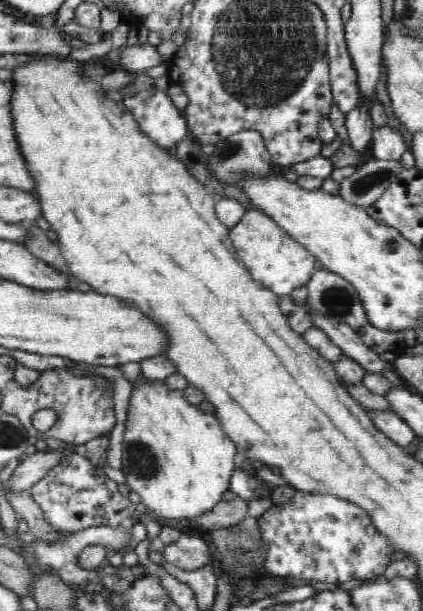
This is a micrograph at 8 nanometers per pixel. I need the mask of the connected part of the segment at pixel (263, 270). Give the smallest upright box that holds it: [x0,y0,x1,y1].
[230,207,316,296]

